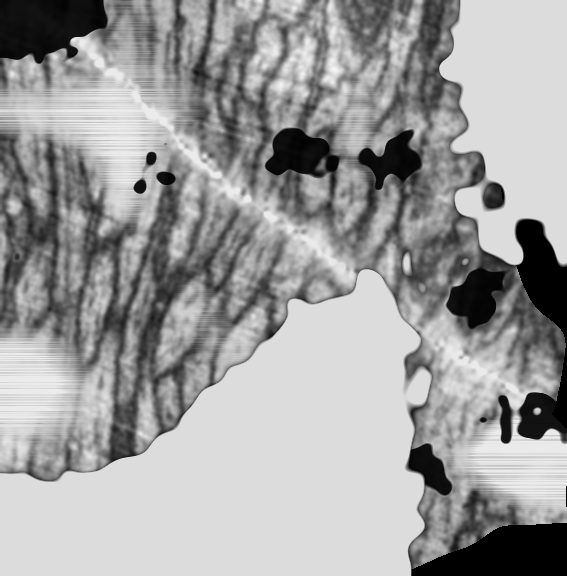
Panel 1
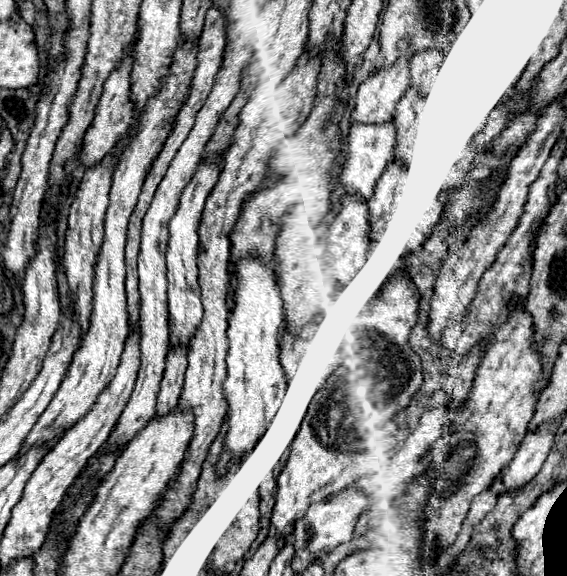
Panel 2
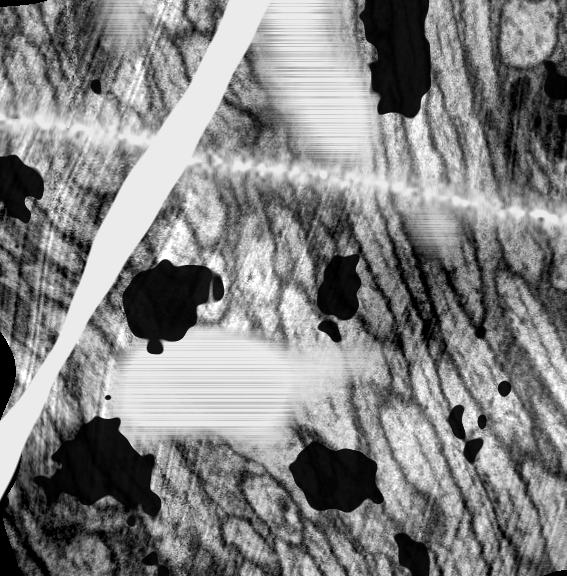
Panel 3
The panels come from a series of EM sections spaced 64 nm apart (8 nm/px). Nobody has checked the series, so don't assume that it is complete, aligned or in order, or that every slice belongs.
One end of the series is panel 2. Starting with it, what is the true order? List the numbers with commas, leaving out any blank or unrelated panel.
2, 3, 1

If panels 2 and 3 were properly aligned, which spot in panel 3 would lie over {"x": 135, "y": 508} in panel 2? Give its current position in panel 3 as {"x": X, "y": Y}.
{"x": 417, "y": 483}

